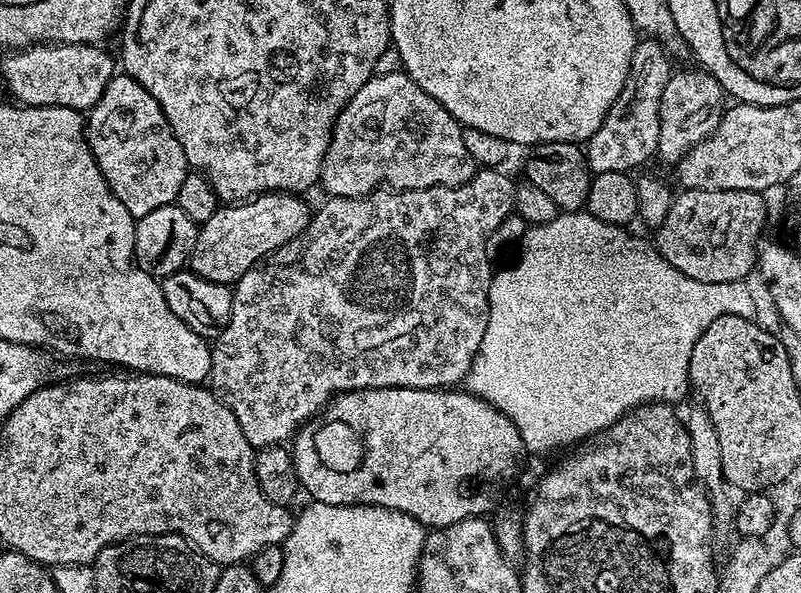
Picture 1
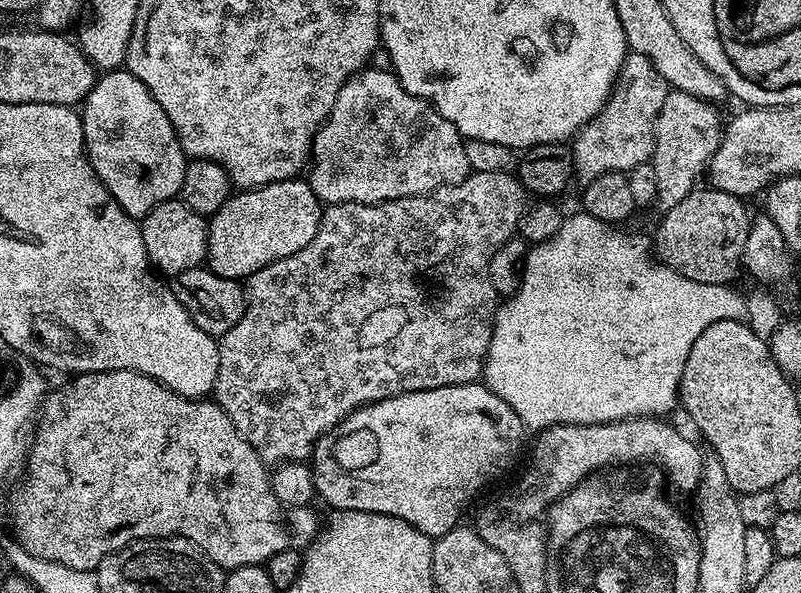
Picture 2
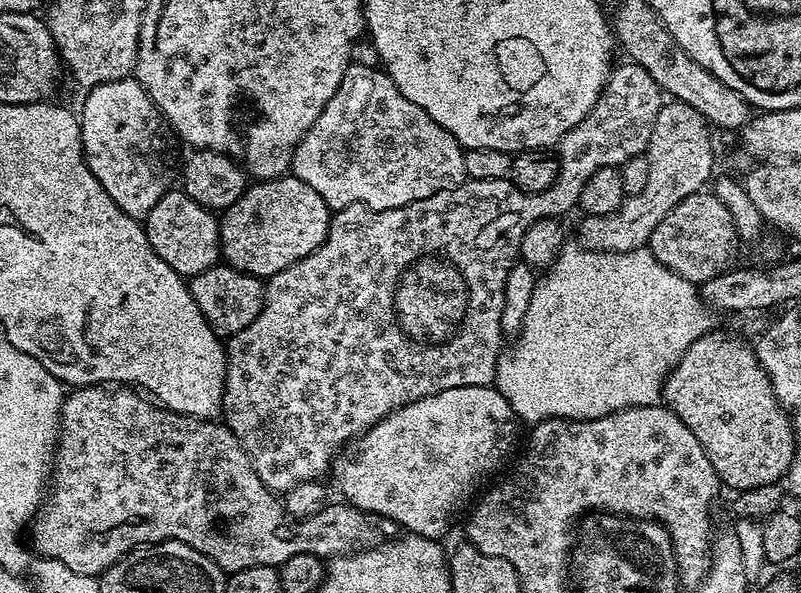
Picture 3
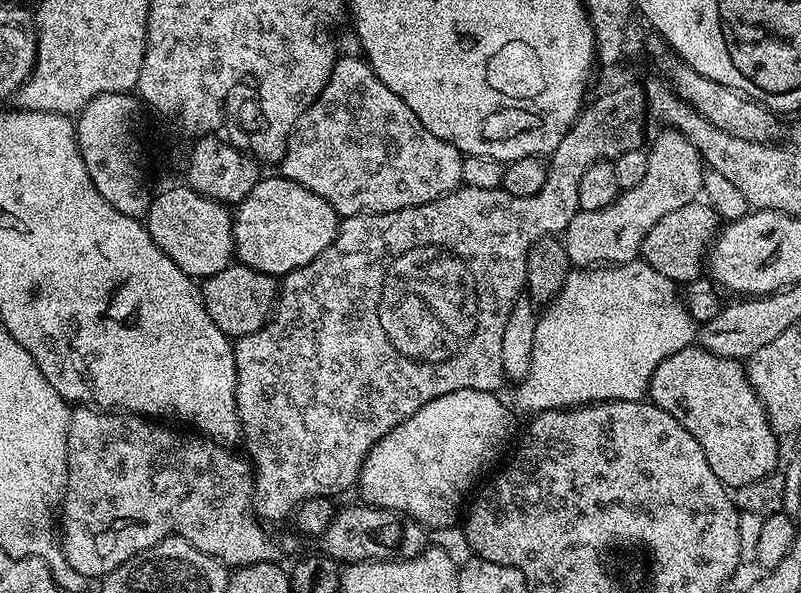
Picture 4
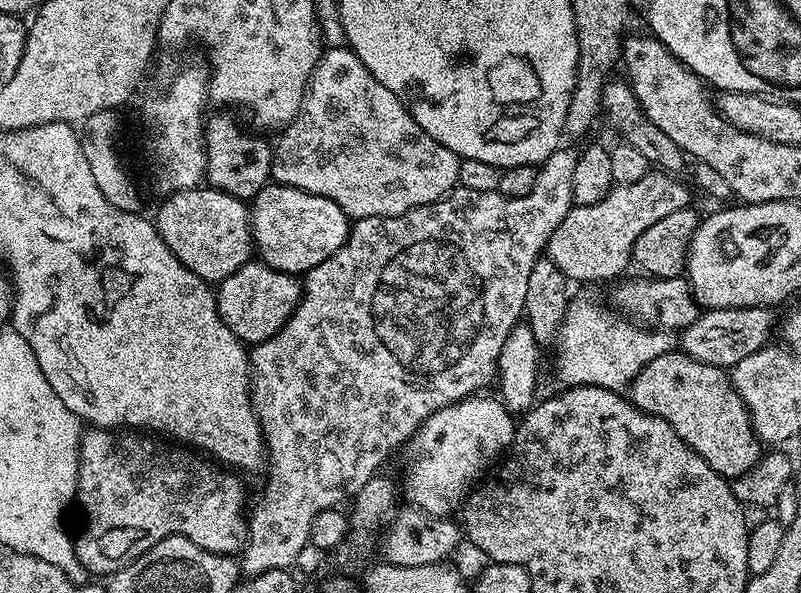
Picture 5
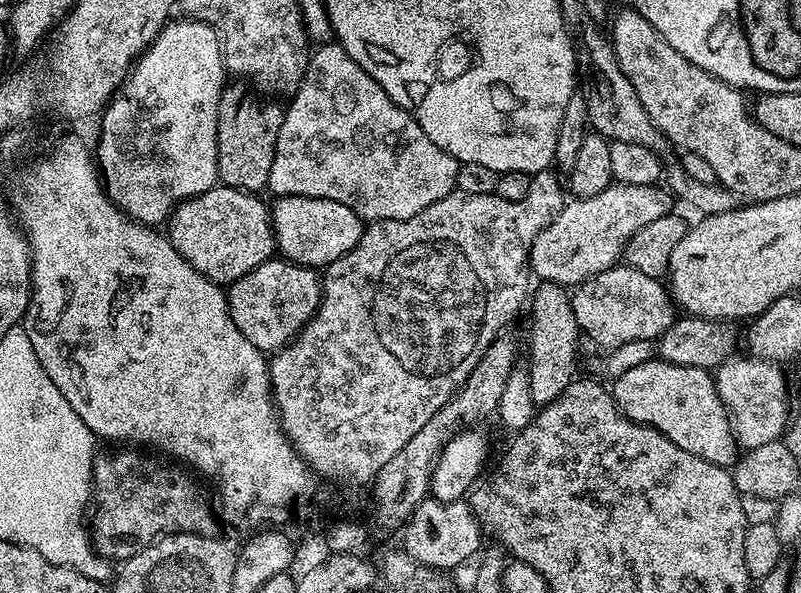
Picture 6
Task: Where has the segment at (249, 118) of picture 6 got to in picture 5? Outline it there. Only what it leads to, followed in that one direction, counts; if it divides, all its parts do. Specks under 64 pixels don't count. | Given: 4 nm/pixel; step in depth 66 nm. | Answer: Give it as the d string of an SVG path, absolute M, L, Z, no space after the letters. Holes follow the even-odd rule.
M220 110L217 116L209 115L204 126L204 149L208 159L206 180L211 187L222 190L234 198L251 202L272 180L271 143L267 144L260 136L251 136L236 125L231 111Z

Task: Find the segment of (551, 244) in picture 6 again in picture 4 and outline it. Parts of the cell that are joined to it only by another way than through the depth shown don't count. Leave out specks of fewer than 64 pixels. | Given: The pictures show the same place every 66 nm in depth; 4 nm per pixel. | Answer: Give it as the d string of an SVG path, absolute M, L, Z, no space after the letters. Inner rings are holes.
M664 130L653 142L652 149L647 149L646 167L638 186L621 191L620 197L602 210L577 211L564 229L562 243L569 265L576 268L619 266L637 259L650 229L666 218L666 214L693 203L701 195L705 173L700 151L680 132Z

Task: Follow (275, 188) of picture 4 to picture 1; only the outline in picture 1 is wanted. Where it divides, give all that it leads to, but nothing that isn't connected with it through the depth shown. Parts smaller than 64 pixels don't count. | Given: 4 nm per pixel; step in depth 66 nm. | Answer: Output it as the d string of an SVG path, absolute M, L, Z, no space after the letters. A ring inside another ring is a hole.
M265 192L263 196L217 207L204 224L192 251L191 271L219 284L235 285L254 265L261 263L286 242L299 240L308 228L310 207L290 192Z

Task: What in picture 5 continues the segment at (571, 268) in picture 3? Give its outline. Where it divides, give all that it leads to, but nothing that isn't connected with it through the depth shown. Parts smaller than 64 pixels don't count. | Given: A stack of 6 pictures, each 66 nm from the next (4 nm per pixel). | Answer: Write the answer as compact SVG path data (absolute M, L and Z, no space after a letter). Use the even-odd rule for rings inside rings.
M584 296L577 300L576 297L569 299L566 318L554 341L561 385L569 388L602 386L612 392L620 392L627 389L636 375L647 364L654 362L654 358L673 351L674 336L671 331L641 326L631 319L621 318L609 308L603 308L598 301L587 300Z

